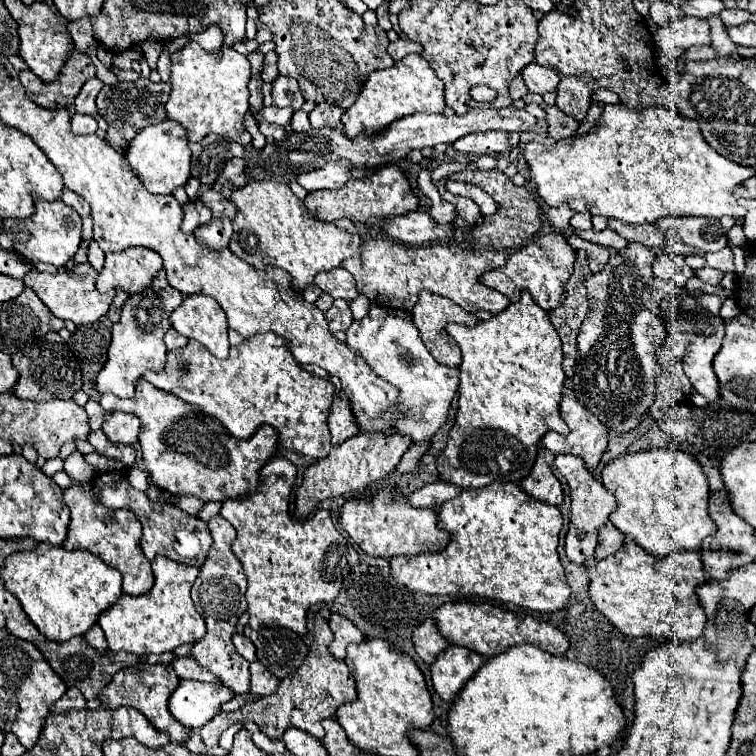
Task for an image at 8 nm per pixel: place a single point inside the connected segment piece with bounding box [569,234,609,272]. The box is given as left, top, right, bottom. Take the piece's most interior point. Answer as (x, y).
(598, 255)

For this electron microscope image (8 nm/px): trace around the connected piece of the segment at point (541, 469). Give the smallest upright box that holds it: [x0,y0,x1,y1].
[519,456,563,506]

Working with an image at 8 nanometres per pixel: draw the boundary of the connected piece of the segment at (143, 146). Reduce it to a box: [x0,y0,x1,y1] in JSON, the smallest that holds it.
[123,120,191,194]

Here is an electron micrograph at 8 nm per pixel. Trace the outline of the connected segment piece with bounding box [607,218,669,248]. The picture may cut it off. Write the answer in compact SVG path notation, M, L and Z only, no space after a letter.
M609 218L609 228L615 230L619 236L623 236L625 240L629 242L639 242L647 248L651 246L669 246L669 242L665 242L665 236L653 226L653 224L625 224L625 222L619 222L619 220L613 220Z

